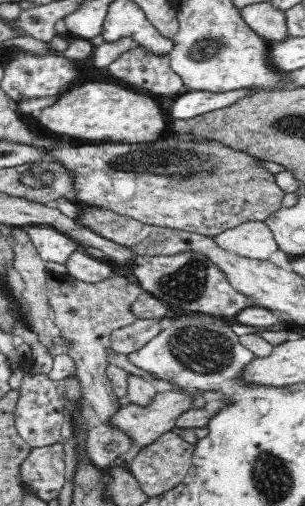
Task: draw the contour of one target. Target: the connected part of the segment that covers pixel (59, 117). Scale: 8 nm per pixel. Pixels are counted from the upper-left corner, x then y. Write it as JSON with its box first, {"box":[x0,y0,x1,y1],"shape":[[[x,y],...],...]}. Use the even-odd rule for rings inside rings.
{"box":[40,83,168,143],"shape":[[[86,83],[57,98],[54,105],[42,109],[40,123],[58,135],[70,135],[100,143],[148,143],[164,135],[168,121],[160,105],[142,93],[112,85],[112,83]],[[116,131],[116,137],[110,137]]]}

